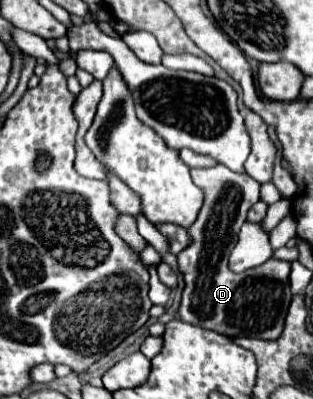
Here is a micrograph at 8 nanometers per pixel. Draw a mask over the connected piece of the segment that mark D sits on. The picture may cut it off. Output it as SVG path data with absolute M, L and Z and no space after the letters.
M225 165L191 169L191 177L195 185L205 191L205 203L197 221L187 229L191 235L191 245L177 255L179 271L185 279L183 299L179 305L181 319L227 337L255 337L267 341L277 339L285 327L285 315L293 299L289 287L291 263L269 259L267 263L243 273L233 273L229 269L233 239L237 239L243 225L243 203L259 201L259 183L249 175L233 173Z

